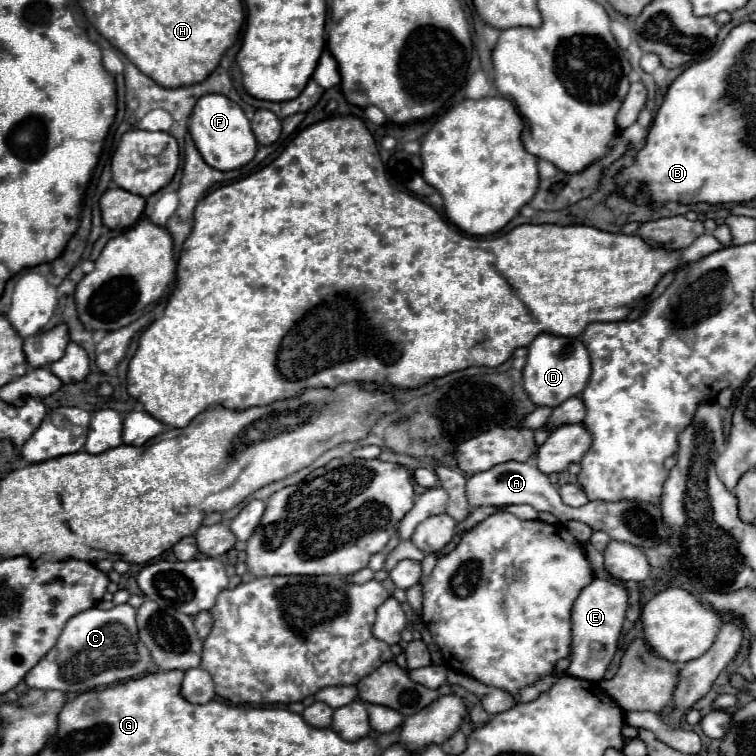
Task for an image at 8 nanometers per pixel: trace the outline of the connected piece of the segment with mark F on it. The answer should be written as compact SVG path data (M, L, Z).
M205 94L205 98L197 100L197 106L193 108L191 120L189 120L189 134L203 156L203 160L221 172L237 170L253 160L257 152L257 140L251 132L251 124L245 116L245 112L227 96L221 94Z

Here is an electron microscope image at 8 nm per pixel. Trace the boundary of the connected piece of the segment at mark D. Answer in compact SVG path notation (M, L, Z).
M539 334L527 354L527 364L523 368L523 388L529 394L531 402L537 406L555 408L571 396L583 392L591 376L591 362L587 348L577 338L561 338L553 334Z

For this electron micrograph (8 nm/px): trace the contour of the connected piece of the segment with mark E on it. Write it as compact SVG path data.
M595 578L585 586L571 610L571 664L567 674L573 678L599 682L605 676L609 662L617 650L617 638L623 628L627 610L627 590L621 584Z

